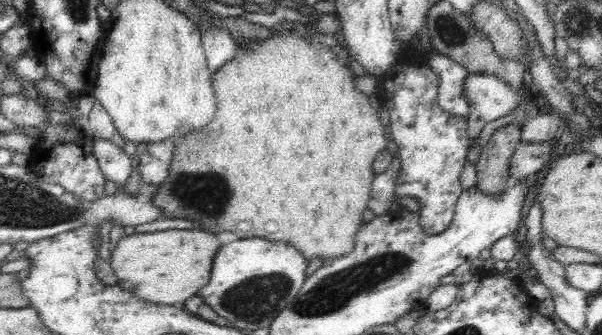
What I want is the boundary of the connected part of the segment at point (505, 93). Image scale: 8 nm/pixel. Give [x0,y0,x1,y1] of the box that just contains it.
[464,74,520,138]

